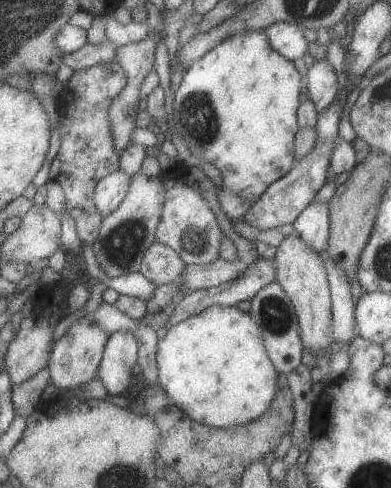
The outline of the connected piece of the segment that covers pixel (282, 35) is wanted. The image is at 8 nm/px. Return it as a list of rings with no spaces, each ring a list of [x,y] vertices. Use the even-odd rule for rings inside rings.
[[[278,22],[266,28],[266,37],[270,47],[282,57],[290,61],[302,60],[310,44],[302,30],[294,23]]]

